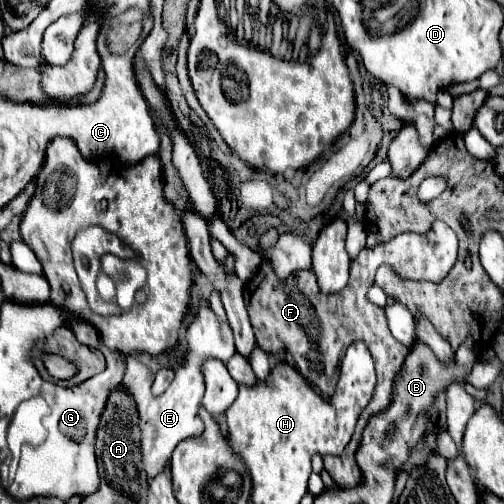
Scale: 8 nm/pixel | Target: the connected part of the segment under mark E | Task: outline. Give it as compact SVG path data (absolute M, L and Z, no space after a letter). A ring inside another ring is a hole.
M200 300L200 308L198 314L194 316L192 324L186 330L186 352L184 352L184 360L180 364L180 368L176 370L176 378L170 384L170 388L162 394L162 396L152 396L149 392L151 387L151 371L134 360L134 356L126 354L126 374L124 374L124 386L130 390L130 394L134 396L136 404L138 404L138 412L140 412L140 430L142 430L142 454L144 454L144 468L148 472L148 478L156 476L164 464L170 460L176 444L188 436L198 436L204 428L202 428L202 420L198 418L198 408L200 408L200 400L204 396L204 374L202 374L202 366L206 360L216 358L222 362L228 362L236 348L234 348L234 338L232 338L232 330L226 322L220 322L218 316L214 314L212 306L208 300Z

